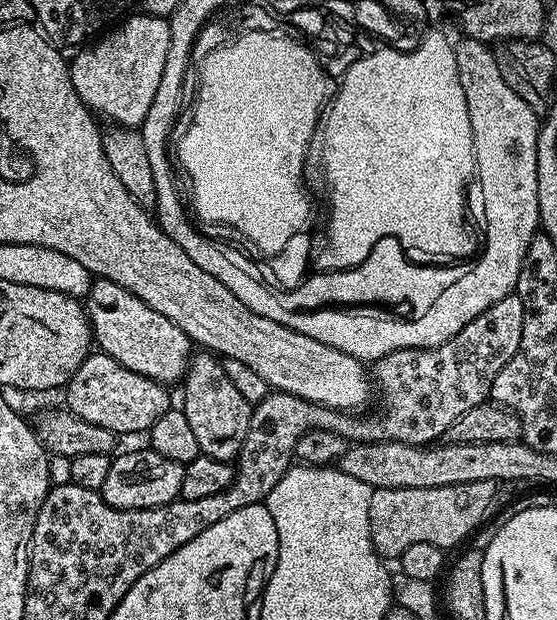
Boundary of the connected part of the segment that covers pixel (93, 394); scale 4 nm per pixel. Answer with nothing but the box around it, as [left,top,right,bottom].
[64,350,172,434]

